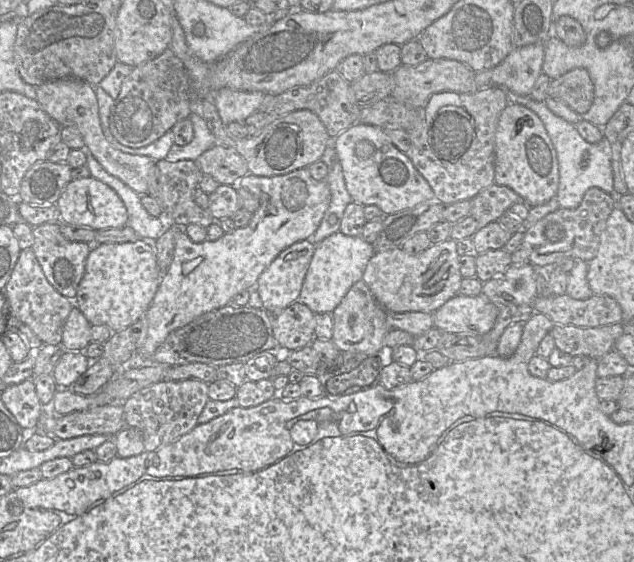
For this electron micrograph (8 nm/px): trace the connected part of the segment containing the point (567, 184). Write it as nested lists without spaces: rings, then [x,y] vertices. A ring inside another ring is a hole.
[[[507,91],[507,96],[509,103],[520,104],[540,118],[554,146],[559,168],[559,183],[556,197],[560,208],[577,208],[582,202],[585,192],[592,187],[599,188],[615,196],[611,166],[612,152],[610,143],[605,136],[597,143],[589,143],[579,134],[575,124],[552,113],[544,102],[538,102],[529,96],[521,96],[510,91]],[[585,151],[589,153],[589,164],[586,168],[582,168],[581,159]]]

